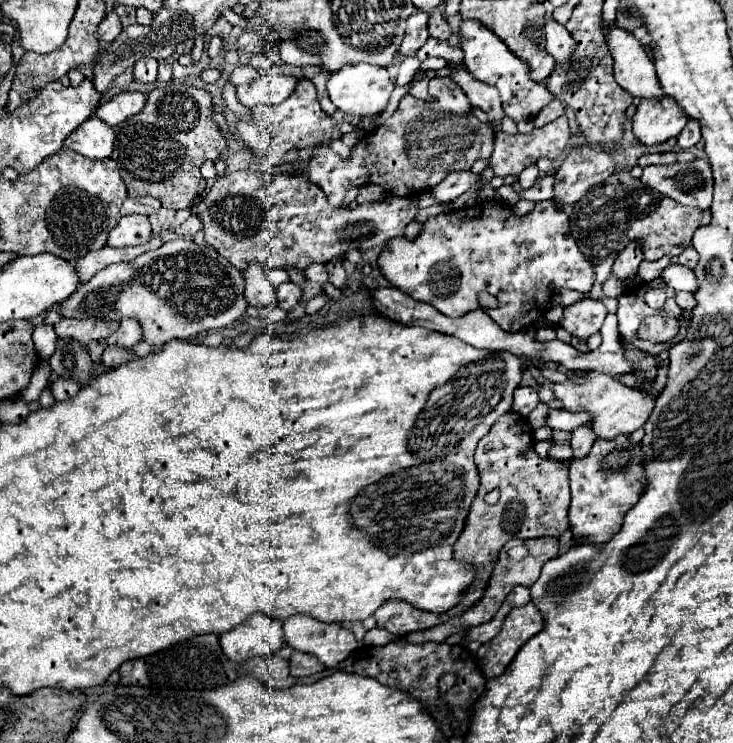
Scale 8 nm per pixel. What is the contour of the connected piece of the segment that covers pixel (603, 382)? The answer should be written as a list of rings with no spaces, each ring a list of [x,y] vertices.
[[[600,374],[584,384],[554,384],[554,394],[564,402],[564,410],[568,412],[592,412],[594,422],[590,426],[598,438],[606,440],[612,440],[618,434],[632,434],[642,428],[656,406],[656,396],[650,392],[628,388],[618,378]]]

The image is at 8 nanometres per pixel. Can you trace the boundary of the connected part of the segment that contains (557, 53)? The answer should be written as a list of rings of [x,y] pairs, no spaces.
[[[548,20],[544,30],[546,30],[546,52],[556,60],[556,64],[566,64],[576,48],[574,38],[556,20]]]

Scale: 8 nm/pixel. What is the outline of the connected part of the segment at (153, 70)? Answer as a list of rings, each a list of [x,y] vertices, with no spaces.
[[[146,58],[134,66],[134,80],[136,82],[142,82],[142,84],[154,82],[156,74],[158,74],[158,62],[154,58]]]

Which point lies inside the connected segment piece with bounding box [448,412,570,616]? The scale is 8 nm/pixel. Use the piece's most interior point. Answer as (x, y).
(533, 503)

